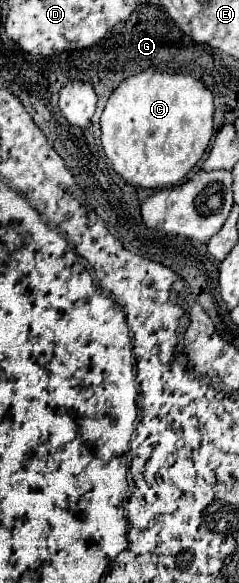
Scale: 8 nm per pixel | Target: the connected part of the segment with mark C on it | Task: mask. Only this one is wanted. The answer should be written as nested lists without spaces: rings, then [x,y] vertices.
[[[150,70],[128,77],[110,95],[100,125],[102,125],[102,147],[110,159],[114,171],[134,187],[144,189],[164,189],[178,185],[190,169],[204,155],[212,137],[212,113],[214,113],[212,93],[194,77],[188,75],[164,75]]]

